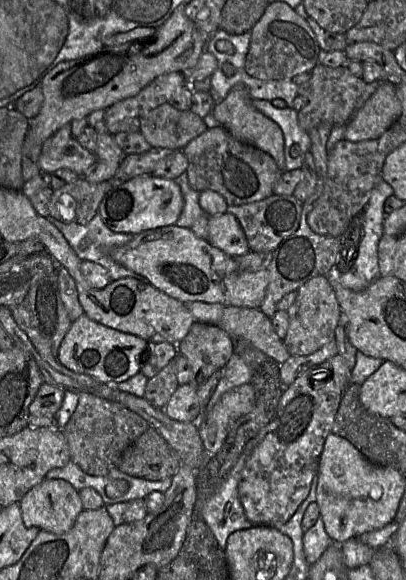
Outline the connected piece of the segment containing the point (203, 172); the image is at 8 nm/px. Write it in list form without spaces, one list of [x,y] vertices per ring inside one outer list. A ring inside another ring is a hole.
[[[221,126],[207,128],[182,151],[188,161],[185,173],[190,187],[198,192],[212,190],[219,193],[228,206],[250,204],[271,196],[283,172],[269,154],[238,141]]]

